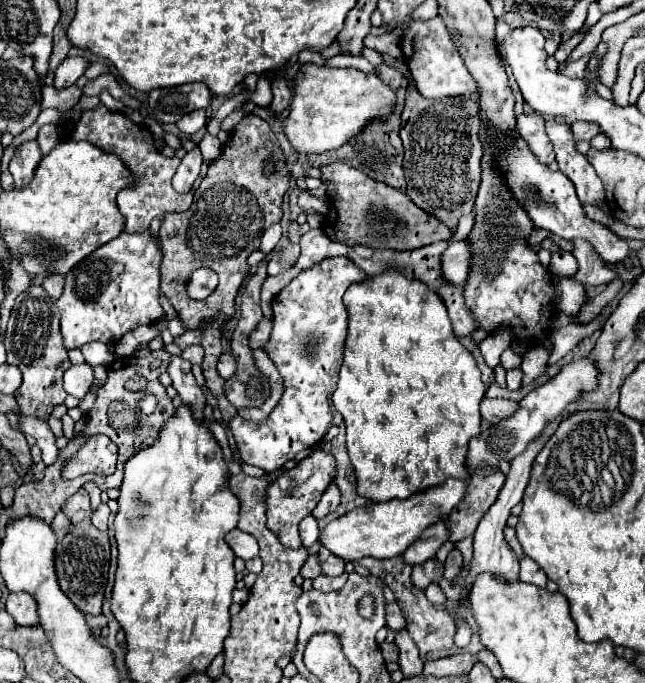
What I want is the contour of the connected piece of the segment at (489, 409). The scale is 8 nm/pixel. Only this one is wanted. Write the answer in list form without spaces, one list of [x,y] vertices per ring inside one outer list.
[[[490,397],[482,399],[482,419],[492,425],[496,425],[496,421],[504,417],[510,417],[514,409],[516,409],[516,401],[510,399],[490,399]]]

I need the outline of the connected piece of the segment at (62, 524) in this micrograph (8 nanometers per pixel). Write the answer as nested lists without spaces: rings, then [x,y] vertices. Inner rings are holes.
[[[62,511],[56,515],[56,519],[52,521],[52,529],[54,529],[54,533],[58,535],[58,539],[62,539],[62,537],[66,537],[68,533],[70,533],[70,529],[72,529],[72,521],[66,517],[66,515],[62,515]]]

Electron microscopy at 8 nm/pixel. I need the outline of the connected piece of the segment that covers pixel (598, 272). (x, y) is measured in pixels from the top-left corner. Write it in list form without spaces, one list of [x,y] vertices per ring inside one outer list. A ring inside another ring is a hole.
[[[574,239],[572,253],[578,261],[578,271],[576,275],[572,275],[576,283],[584,287],[606,287],[618,277],[618,273],[612,267],[608,267],[608,263],[602,261],[600,255],[584,239]]]

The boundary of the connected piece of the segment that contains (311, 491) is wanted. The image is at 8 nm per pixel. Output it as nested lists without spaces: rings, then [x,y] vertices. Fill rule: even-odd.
[[[314,453],[306,459],[302,459],[294,469],[286,471],[278,481],[274,481],[272,487],[266,491],[266,503],[268,503],[268,527],[280,537],[282,545],[286,547],[302,547],[302,539],[298,533],[298,525],[304,517],[308,517],[314,507],[318,505],[326,485],[334,481],[334,459],[328,453]]]

